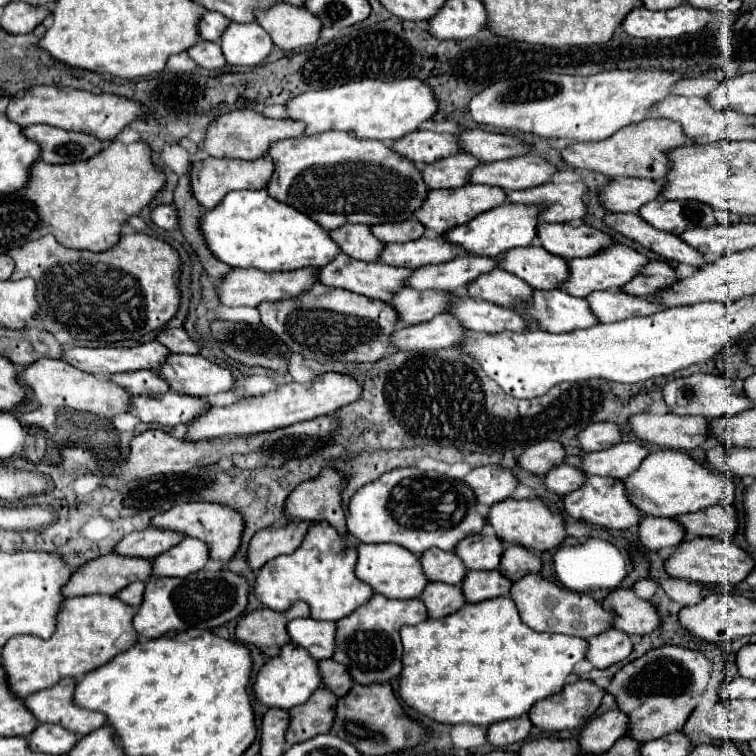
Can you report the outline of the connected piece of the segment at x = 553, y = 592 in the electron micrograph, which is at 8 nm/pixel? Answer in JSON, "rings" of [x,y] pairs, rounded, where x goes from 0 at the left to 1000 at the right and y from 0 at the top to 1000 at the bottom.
{"rings":[[[700,759],[684,767],[676,778],[676,791],[681,794],[689,820],[710,836],[742,836],[750,841],[782,844],[811,828],[811,812],[795,802],[784,788],[774,783],[755,783],[718,765],[716,759]]]}

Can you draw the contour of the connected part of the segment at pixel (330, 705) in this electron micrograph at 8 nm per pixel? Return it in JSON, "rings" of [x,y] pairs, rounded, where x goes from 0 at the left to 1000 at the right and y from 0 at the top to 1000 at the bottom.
{"rings":[[[422,910],[411,923],[382,939],[385,960],[380,971],[380,984],[403,981],[419,971],[435,968],[440,960],[440,947],[446,937],[446,921],[435,910]]]}

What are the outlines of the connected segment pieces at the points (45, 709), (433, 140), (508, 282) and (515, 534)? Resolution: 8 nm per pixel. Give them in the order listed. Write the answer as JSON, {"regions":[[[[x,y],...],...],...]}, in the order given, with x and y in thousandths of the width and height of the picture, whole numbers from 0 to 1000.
{"regions":[[[[83,897],[75,907],[60,910],[38,923],[33,923],[33,934],[44,942],[52,955],[81,958],[83,963],[112,974],[128,963],[134,963],[142,950],[126,939],[112,939],[97,929],[99,897]]],[[[549,172],[536,177],[533,183],[520,185],[517,198],[530,204],[533,209],[560,217],[560,214],[575,214],[594,204],[607,201],[607,190],[602,177],[578,177],[570,172]]],[[[655,354],[620,373],[615,378],[615,386],[626,394],[636,394],[673,407],[679,405],[679,399],[694,399],[694,394],[700,394],[700,386],[705,386],[705,381],[694,370]]],[[[718,659],[660,664],[657,669],[649,669],[649,677],[647,677],[644,688],[647,688],[649,696],[655,696],[657,709],[665,717],[684,717],[684,720],[700,722],[702,728],[710,728],[710,730],[721,730],[721,728],[737,725],[750,712],[747,685],[745,685],[742,675],[731,664],[718,661]]]]}

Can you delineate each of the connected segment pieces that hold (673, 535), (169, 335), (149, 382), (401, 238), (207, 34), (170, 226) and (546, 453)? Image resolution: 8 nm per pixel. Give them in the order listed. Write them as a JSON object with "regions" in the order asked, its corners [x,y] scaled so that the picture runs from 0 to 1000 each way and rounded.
{"regions":[[[[853,683],[845,693],[848,720],[858,728],[874,728],[880,722],[898,722],[909,704],[893,685]]],[[[242,434],[213,437],[205,450],[213,452],[224,466],[231,466],[231,468],[261,468],[263,466],[263,455],[255,452]]],[[[176,489],[176,492],[160,492],[160,495],[147,495],[144,503],[160,513],[165,513],[171,521],[184,524],[184,521],[216,521],[218,519],[218,505],[208,500],[200,489]]],[[[544,288],[536,294],[496,296],[496,299],[491,299],[491,307],[504,320],[541,320],[541,317],[557,315],[562,302],[549,288]]],[[[274,16],[269,21],[269,26],[263,29],[263,45],[266,45],[269,53],[290,56],[303,32],[306,32],[306,26],[298,24],[295,19],[290,19],[290,16]]],[[[210,270],[200,278],[200,294],[216,304],[231,304],[237,299],[231,275],[226,275],[221,270]]],[[[721,582],[721,585],[713,585],[708,590],[700,590],[687,603],[687,614],[694,622],[713,627],[713,630],[724,627],[734,616],[745,614],[745,608],[747,608],[747,593],[742,585],[731,585],[731,582]]]]}

